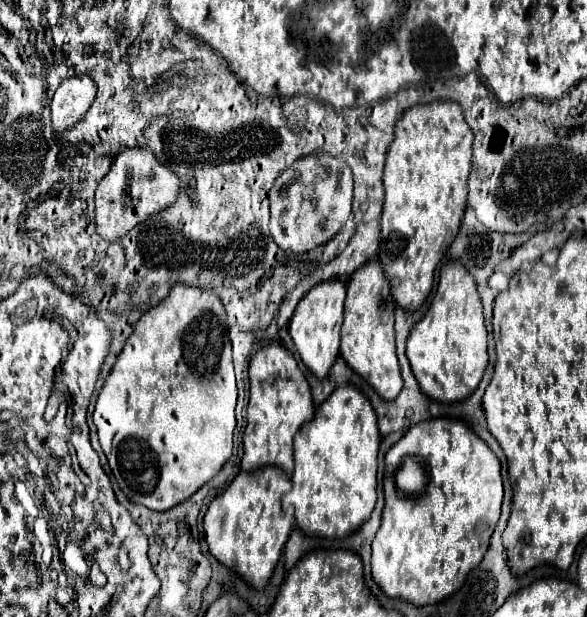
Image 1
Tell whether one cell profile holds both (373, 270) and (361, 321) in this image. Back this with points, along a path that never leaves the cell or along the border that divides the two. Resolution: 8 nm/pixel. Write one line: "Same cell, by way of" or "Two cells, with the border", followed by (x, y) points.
Same cell, by way of (376, 288), (362, 321)

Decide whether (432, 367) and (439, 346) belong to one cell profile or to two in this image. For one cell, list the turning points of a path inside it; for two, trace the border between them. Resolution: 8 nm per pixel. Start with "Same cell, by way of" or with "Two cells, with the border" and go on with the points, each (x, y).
Same cell, by way of (438, 357)

